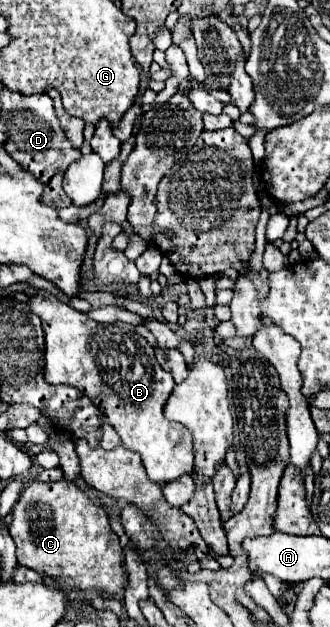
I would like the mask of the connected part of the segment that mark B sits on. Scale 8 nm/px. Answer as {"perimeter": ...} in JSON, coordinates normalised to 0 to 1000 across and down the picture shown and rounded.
{"perimeter":[[[103,463],[91,466],[91,494],[121,504],[133,539],[139,539],[139,587],[133,603],[152,612],[206,612],[248,622],[291,648],[309,648],[327,676],[358,689],[370,699],[376,715],[406,718],[430,727],[430,740],[442,746],[448,762],[479,772],[521,769],[552,756],[582,756],[582,692],[545,673],[503,670],[491,648],[509,638],[509,628],[527,619],[527,603],[479,581],[467,568],[467,555],[412,530],[400,517],[345,514],[345,517],[303,517],[261,501],[224,494],[200,482],[188,482],[170,469],[145,463]]]}

